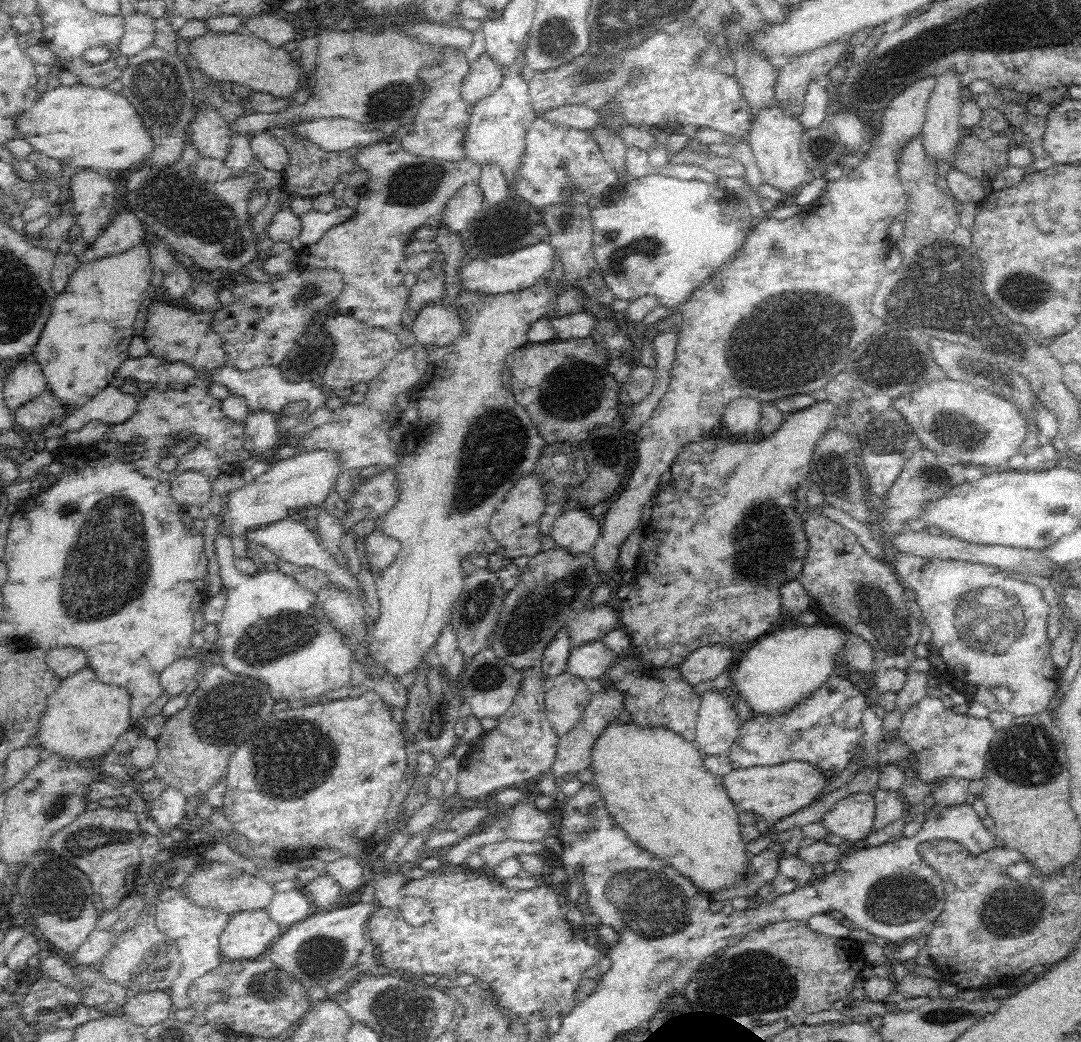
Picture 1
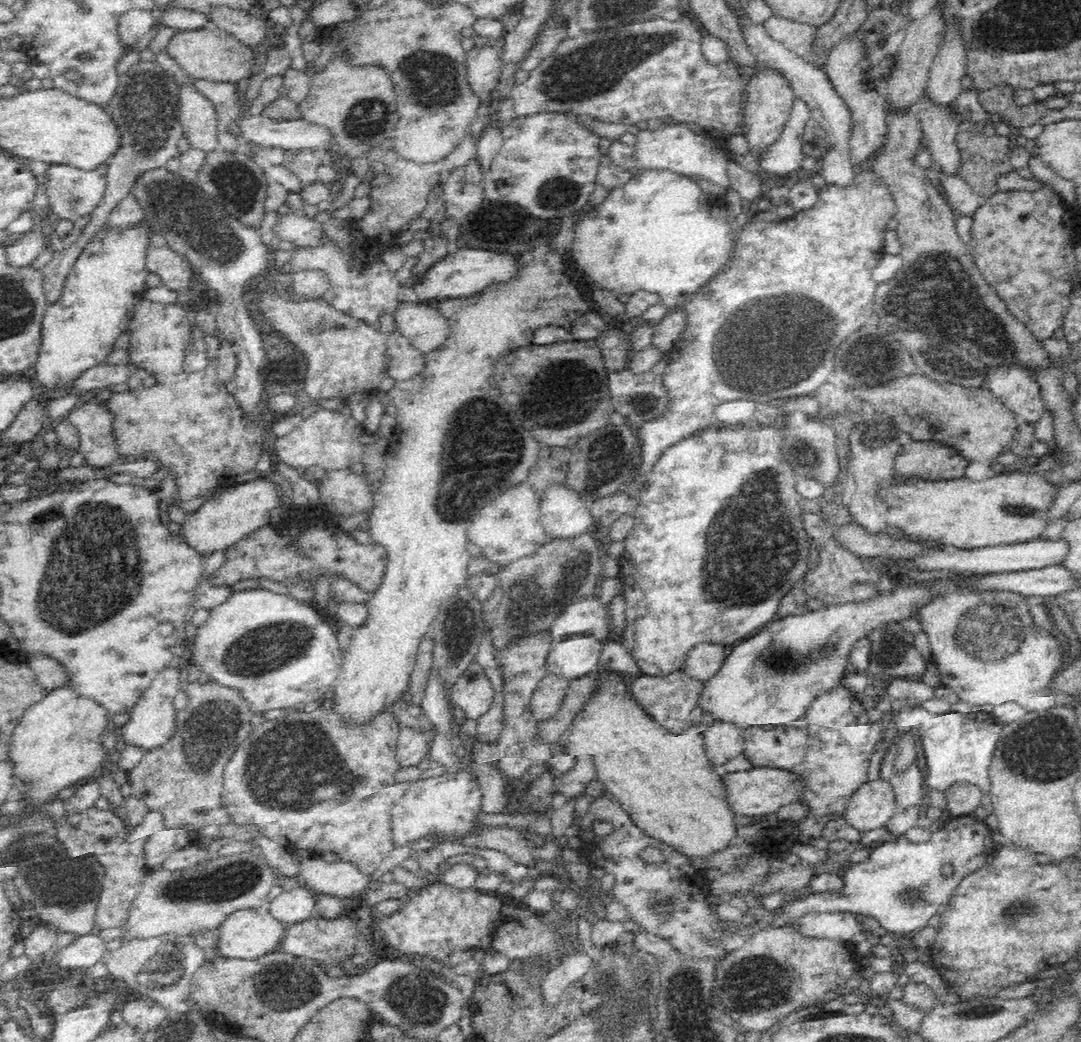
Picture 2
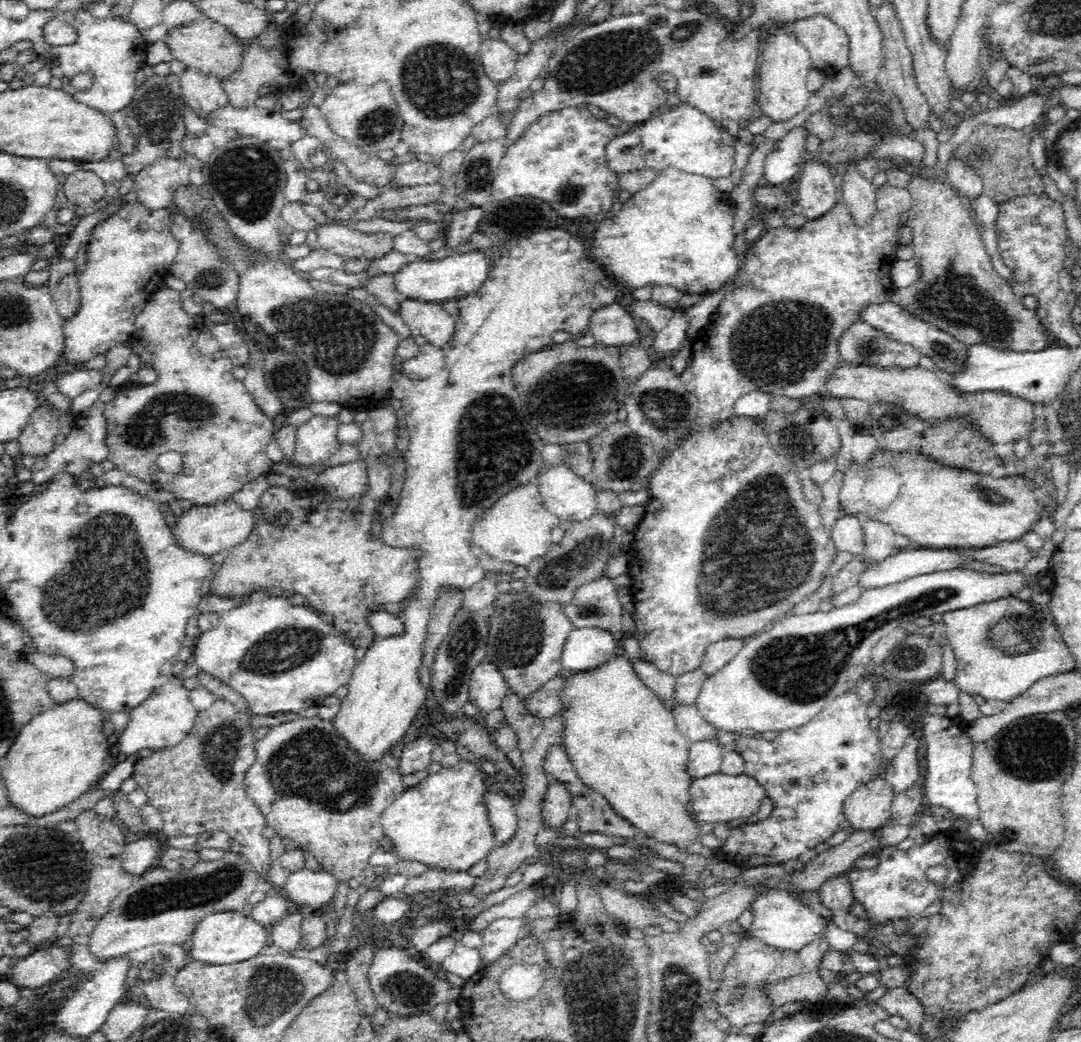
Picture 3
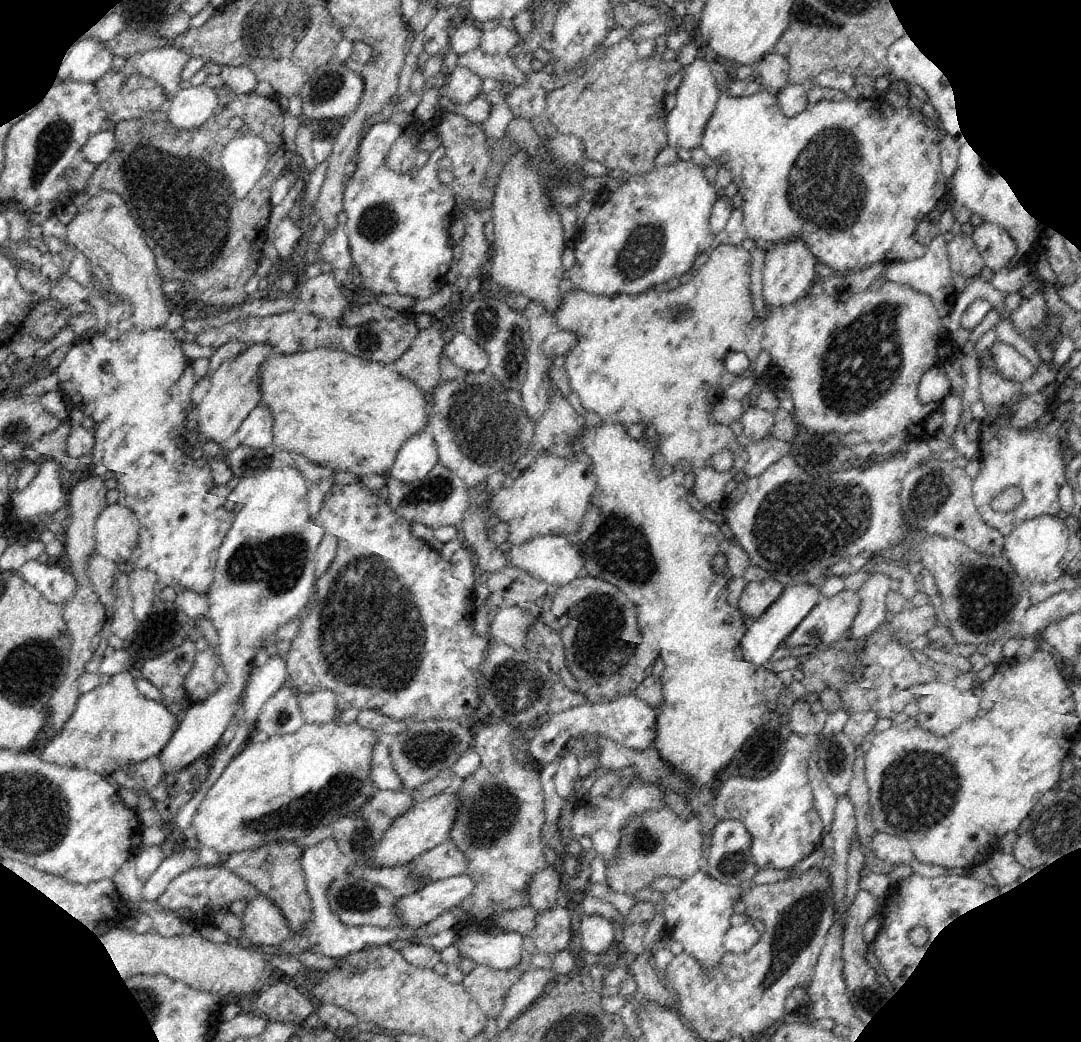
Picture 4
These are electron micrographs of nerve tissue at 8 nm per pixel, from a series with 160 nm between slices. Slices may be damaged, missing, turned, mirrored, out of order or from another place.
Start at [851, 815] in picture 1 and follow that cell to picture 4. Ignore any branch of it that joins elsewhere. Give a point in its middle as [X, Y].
[117, 534]

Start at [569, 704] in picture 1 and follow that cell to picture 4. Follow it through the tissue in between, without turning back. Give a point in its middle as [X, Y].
[419, 361]

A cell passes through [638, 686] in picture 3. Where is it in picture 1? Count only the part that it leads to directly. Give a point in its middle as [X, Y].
[654, 784]

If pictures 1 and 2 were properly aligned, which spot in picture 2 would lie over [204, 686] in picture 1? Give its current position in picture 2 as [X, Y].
[192, 688]

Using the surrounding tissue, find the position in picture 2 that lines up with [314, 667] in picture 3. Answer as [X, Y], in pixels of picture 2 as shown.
[302, 669]

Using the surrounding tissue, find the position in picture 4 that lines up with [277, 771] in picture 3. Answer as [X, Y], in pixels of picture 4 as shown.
[567, 157]

